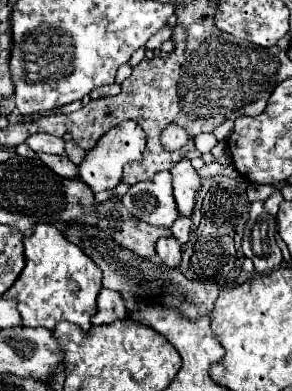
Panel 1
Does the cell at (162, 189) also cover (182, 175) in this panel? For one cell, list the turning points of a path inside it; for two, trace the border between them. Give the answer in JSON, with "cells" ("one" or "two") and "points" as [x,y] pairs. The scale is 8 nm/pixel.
{"cells":"two","points":[[170,170],[172,175],[174,200],[177,204],[177,209],[180,213],[180,216]]}

